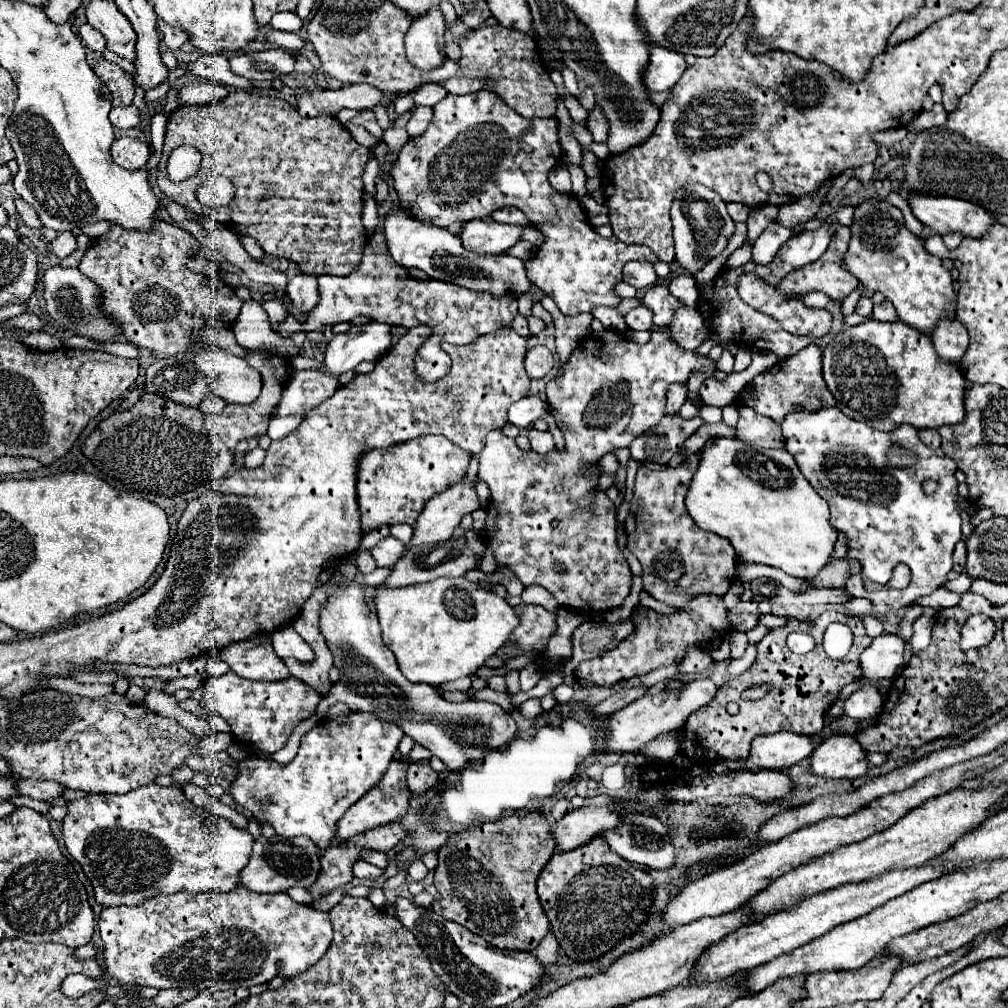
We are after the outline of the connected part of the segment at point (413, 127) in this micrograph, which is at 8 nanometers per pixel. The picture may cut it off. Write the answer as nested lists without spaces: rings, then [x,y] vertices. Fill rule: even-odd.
[[[421,105],[415,107],[413,115],[411,115],[409,123],[407,123],[409,135],[413,137],[413,135],[419,135],[421,131],[425,131],[425,127],[429,125],[431,119],[433,119],[433,109],[431,107],[421,107]]]

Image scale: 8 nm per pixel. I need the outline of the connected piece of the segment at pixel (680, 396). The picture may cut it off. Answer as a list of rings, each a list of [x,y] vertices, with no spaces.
[[[673,383],[673,387],[669,387],[667,391],[667,415],[677,415],[685,399],[687,399],[687,387],[677,387]]]

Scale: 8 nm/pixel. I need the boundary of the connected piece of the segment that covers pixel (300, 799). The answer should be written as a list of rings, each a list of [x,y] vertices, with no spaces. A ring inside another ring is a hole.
[[[357,711],[349,715],[323,719],[303,735],[299,753],[291,763],[281,765],[271,759],[251,757],[241,761],[239,777],[233,781],[231,795],[239,805],[249,809],[259,823],[271,823],[277,835],[281,837],[305,835],[317,847],[325,849],[335,835],[335,823],[343,817],[343,813],[383,779],[387,765],[391,763],[403,735],[405,733],[397,723],[383,721],[375,713]]]

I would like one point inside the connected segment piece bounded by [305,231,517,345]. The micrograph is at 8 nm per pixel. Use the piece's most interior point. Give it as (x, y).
(392, 296)

